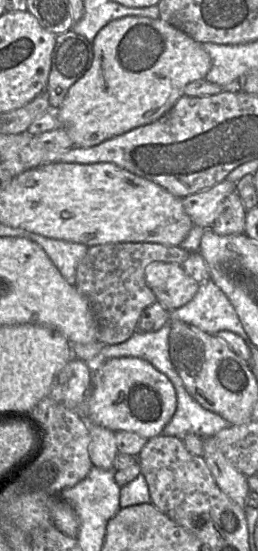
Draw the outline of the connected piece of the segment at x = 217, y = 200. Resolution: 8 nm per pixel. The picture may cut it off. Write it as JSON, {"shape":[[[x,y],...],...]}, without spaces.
{"shape":[[[224,179],[220,183],[182,198],[185,212],[194,226],[208,229],[215,222],[224,199],[236,191],[236,183]]]}

